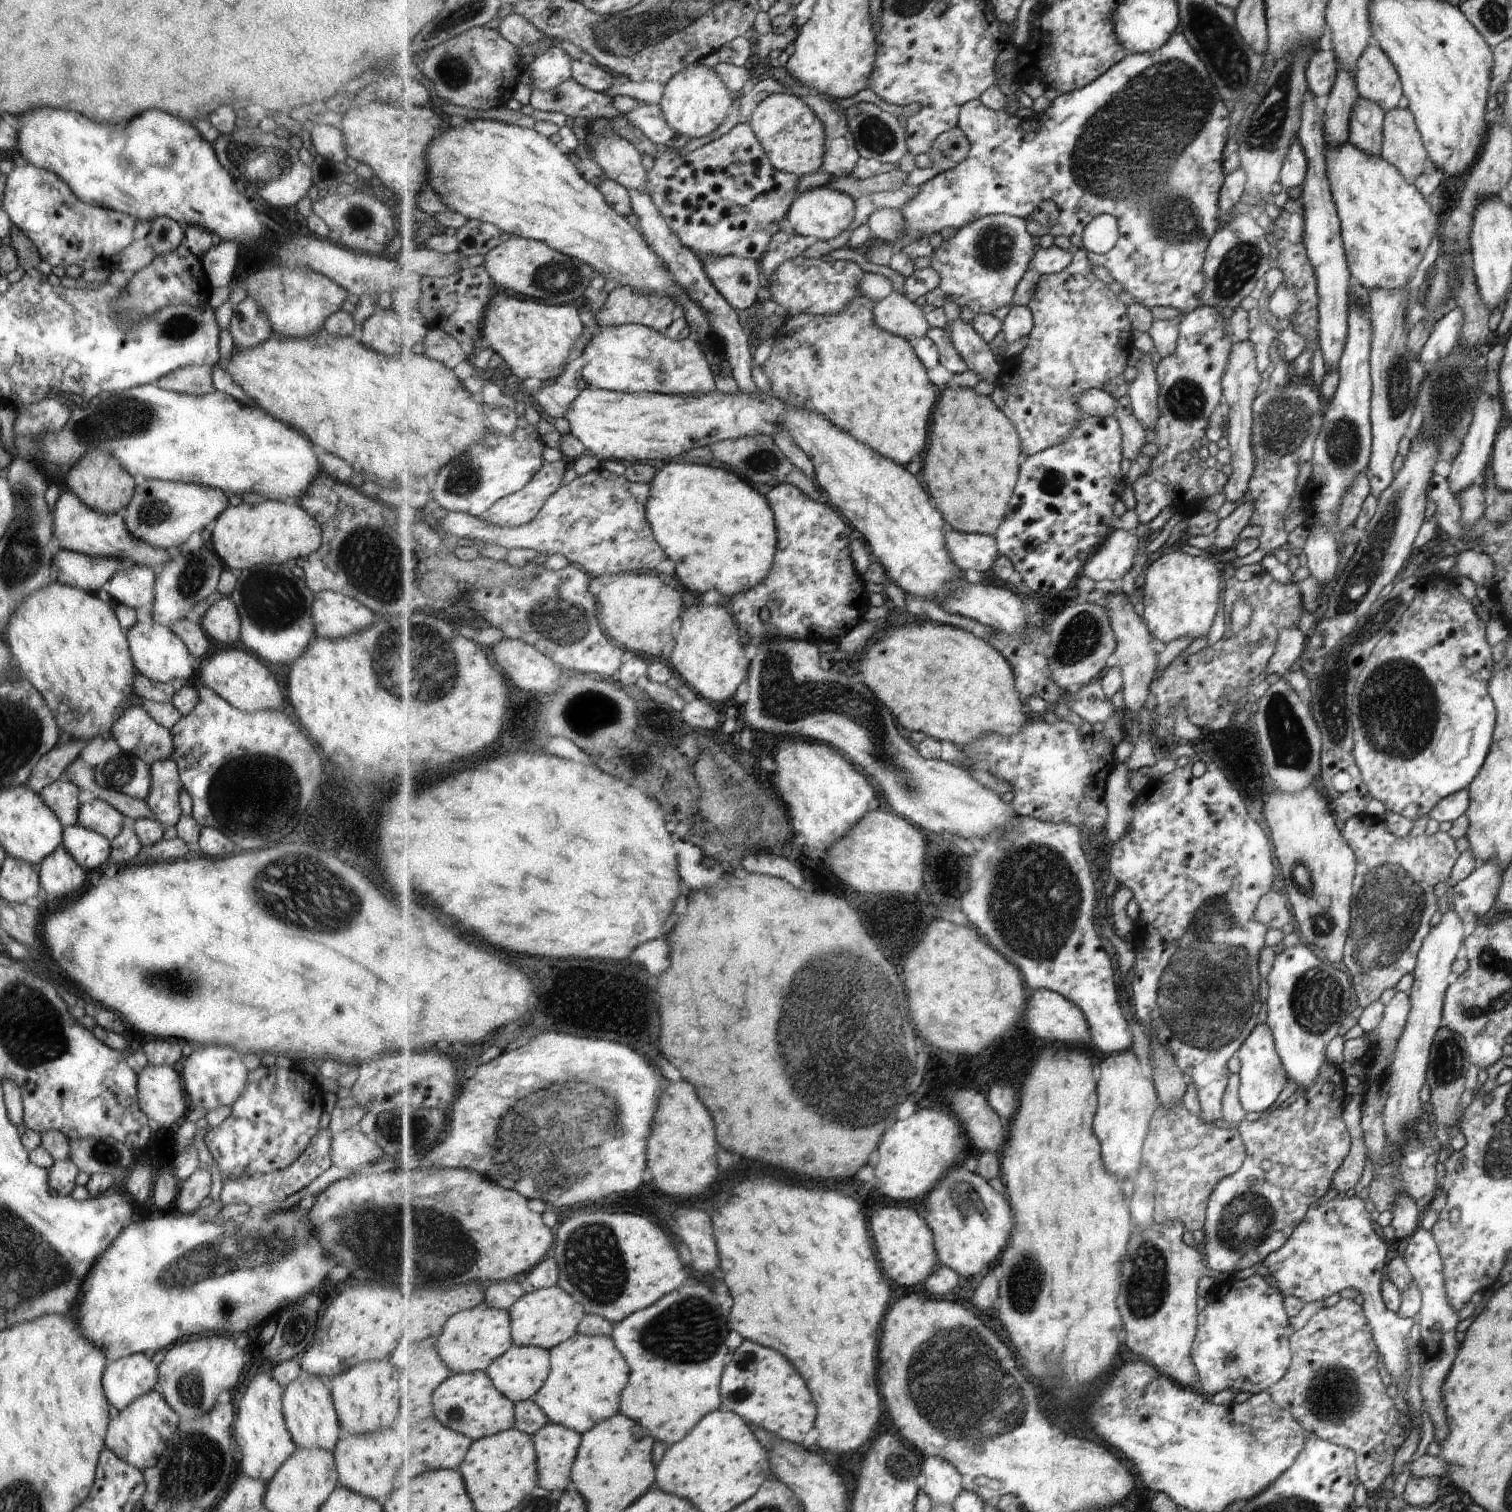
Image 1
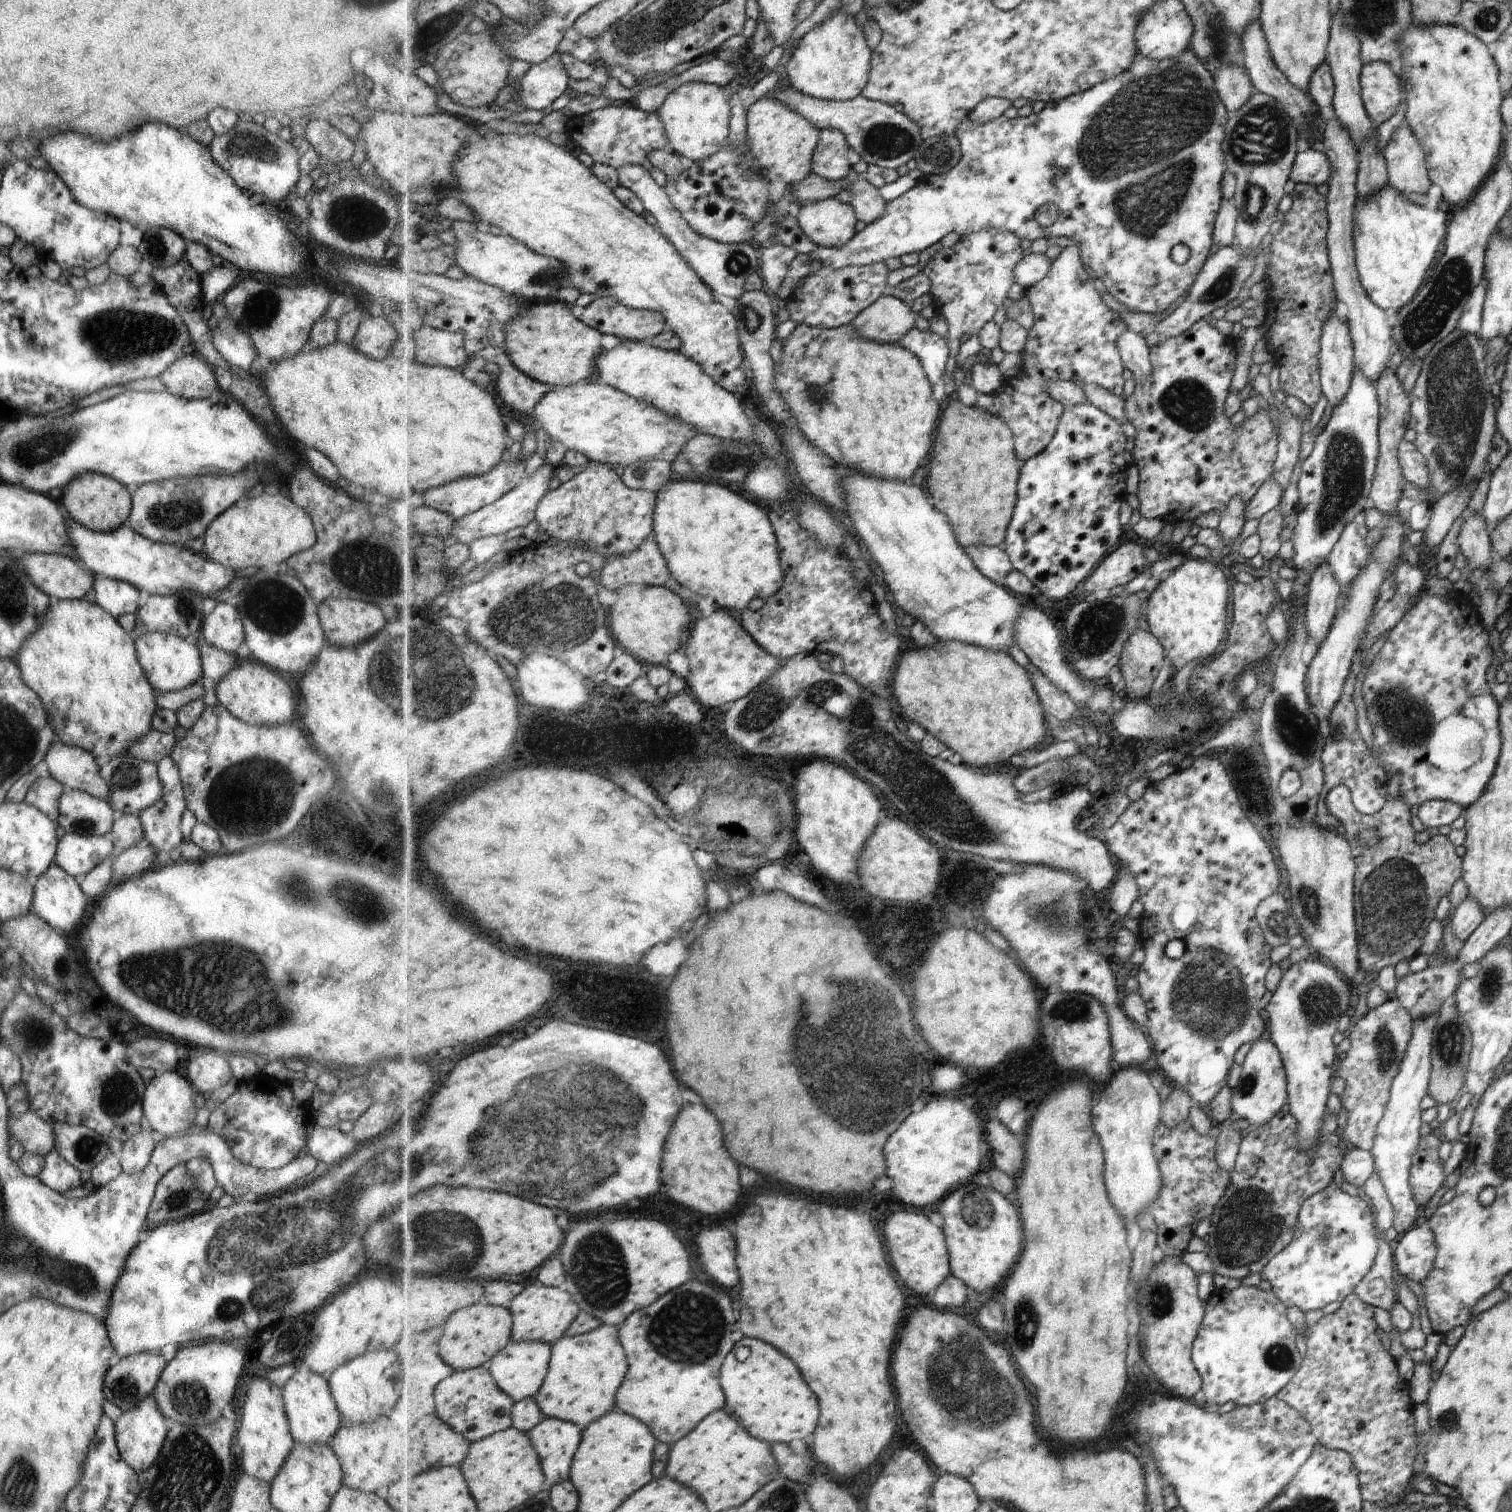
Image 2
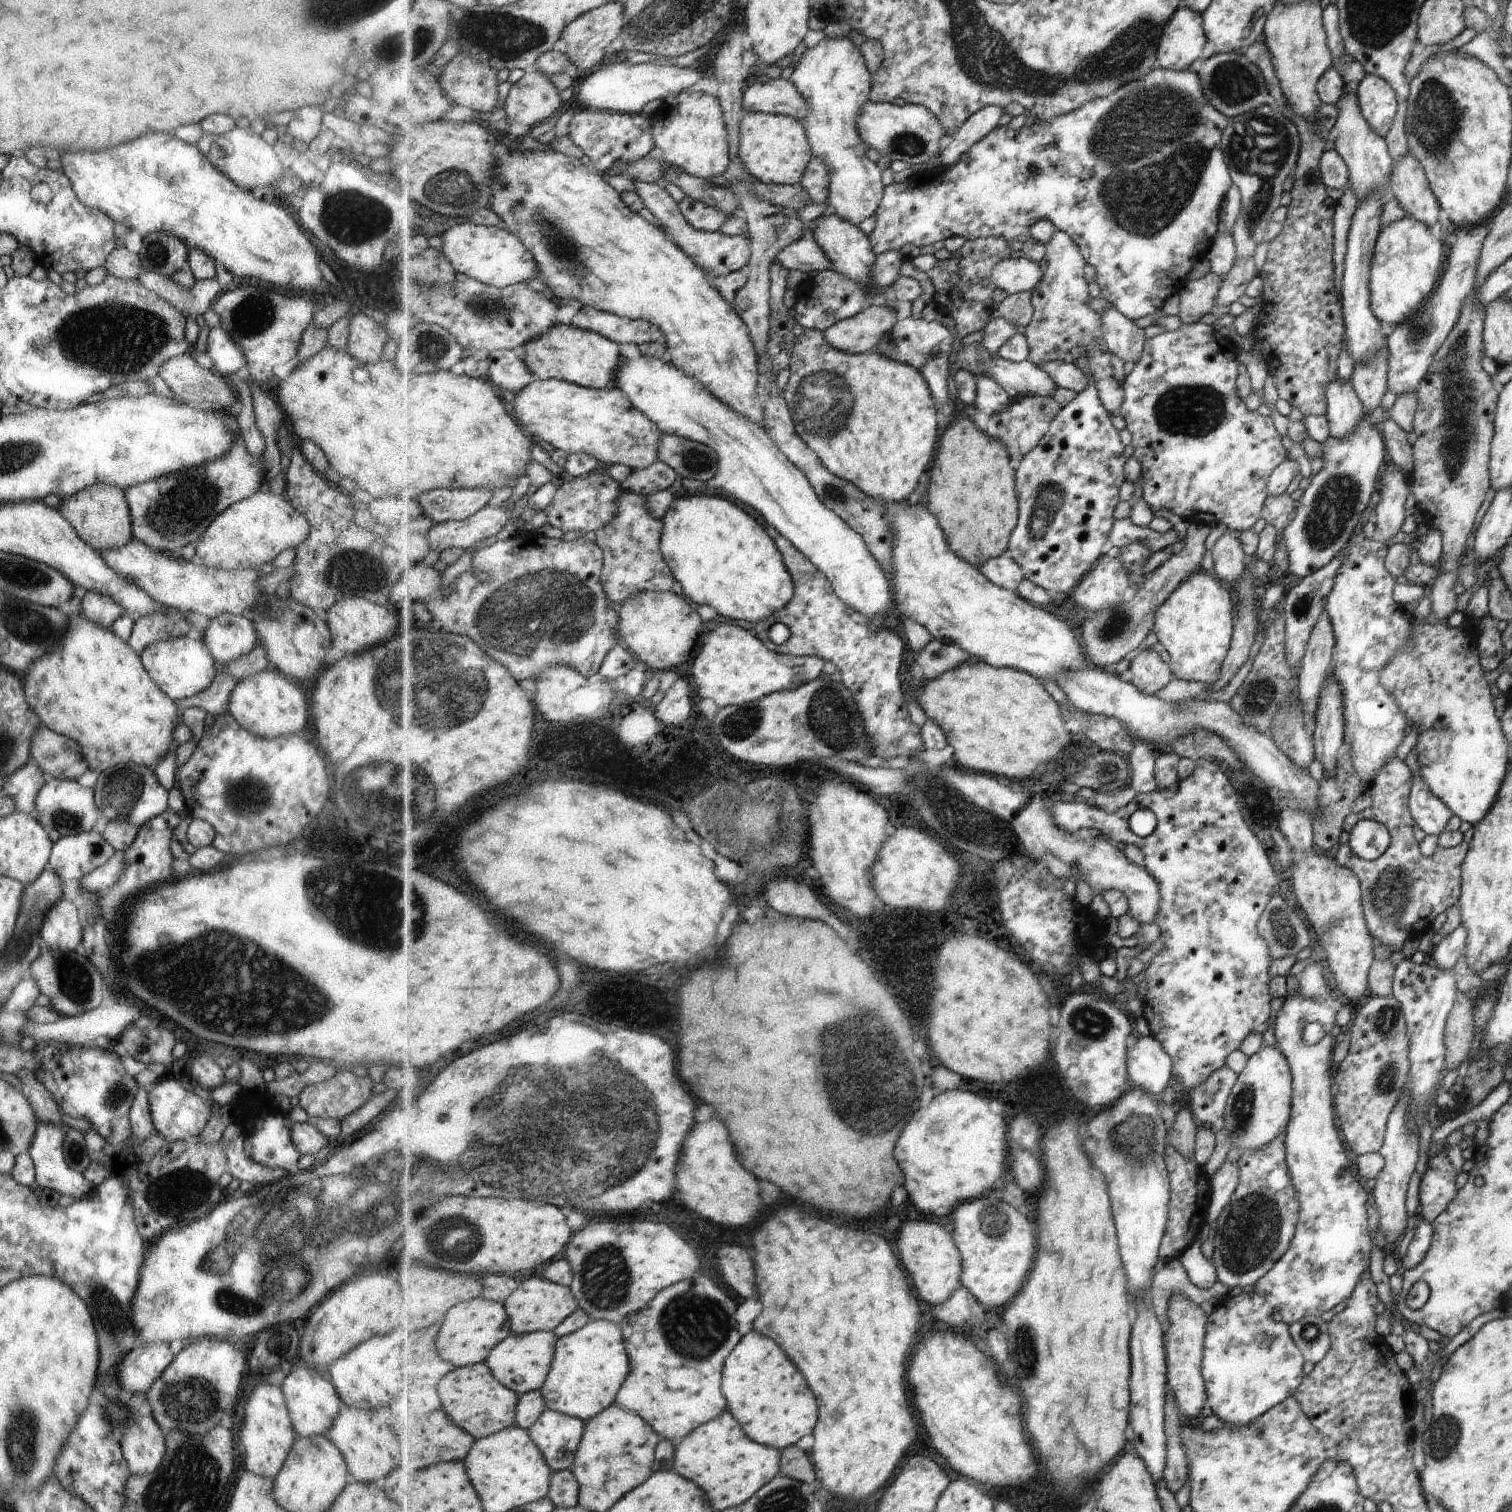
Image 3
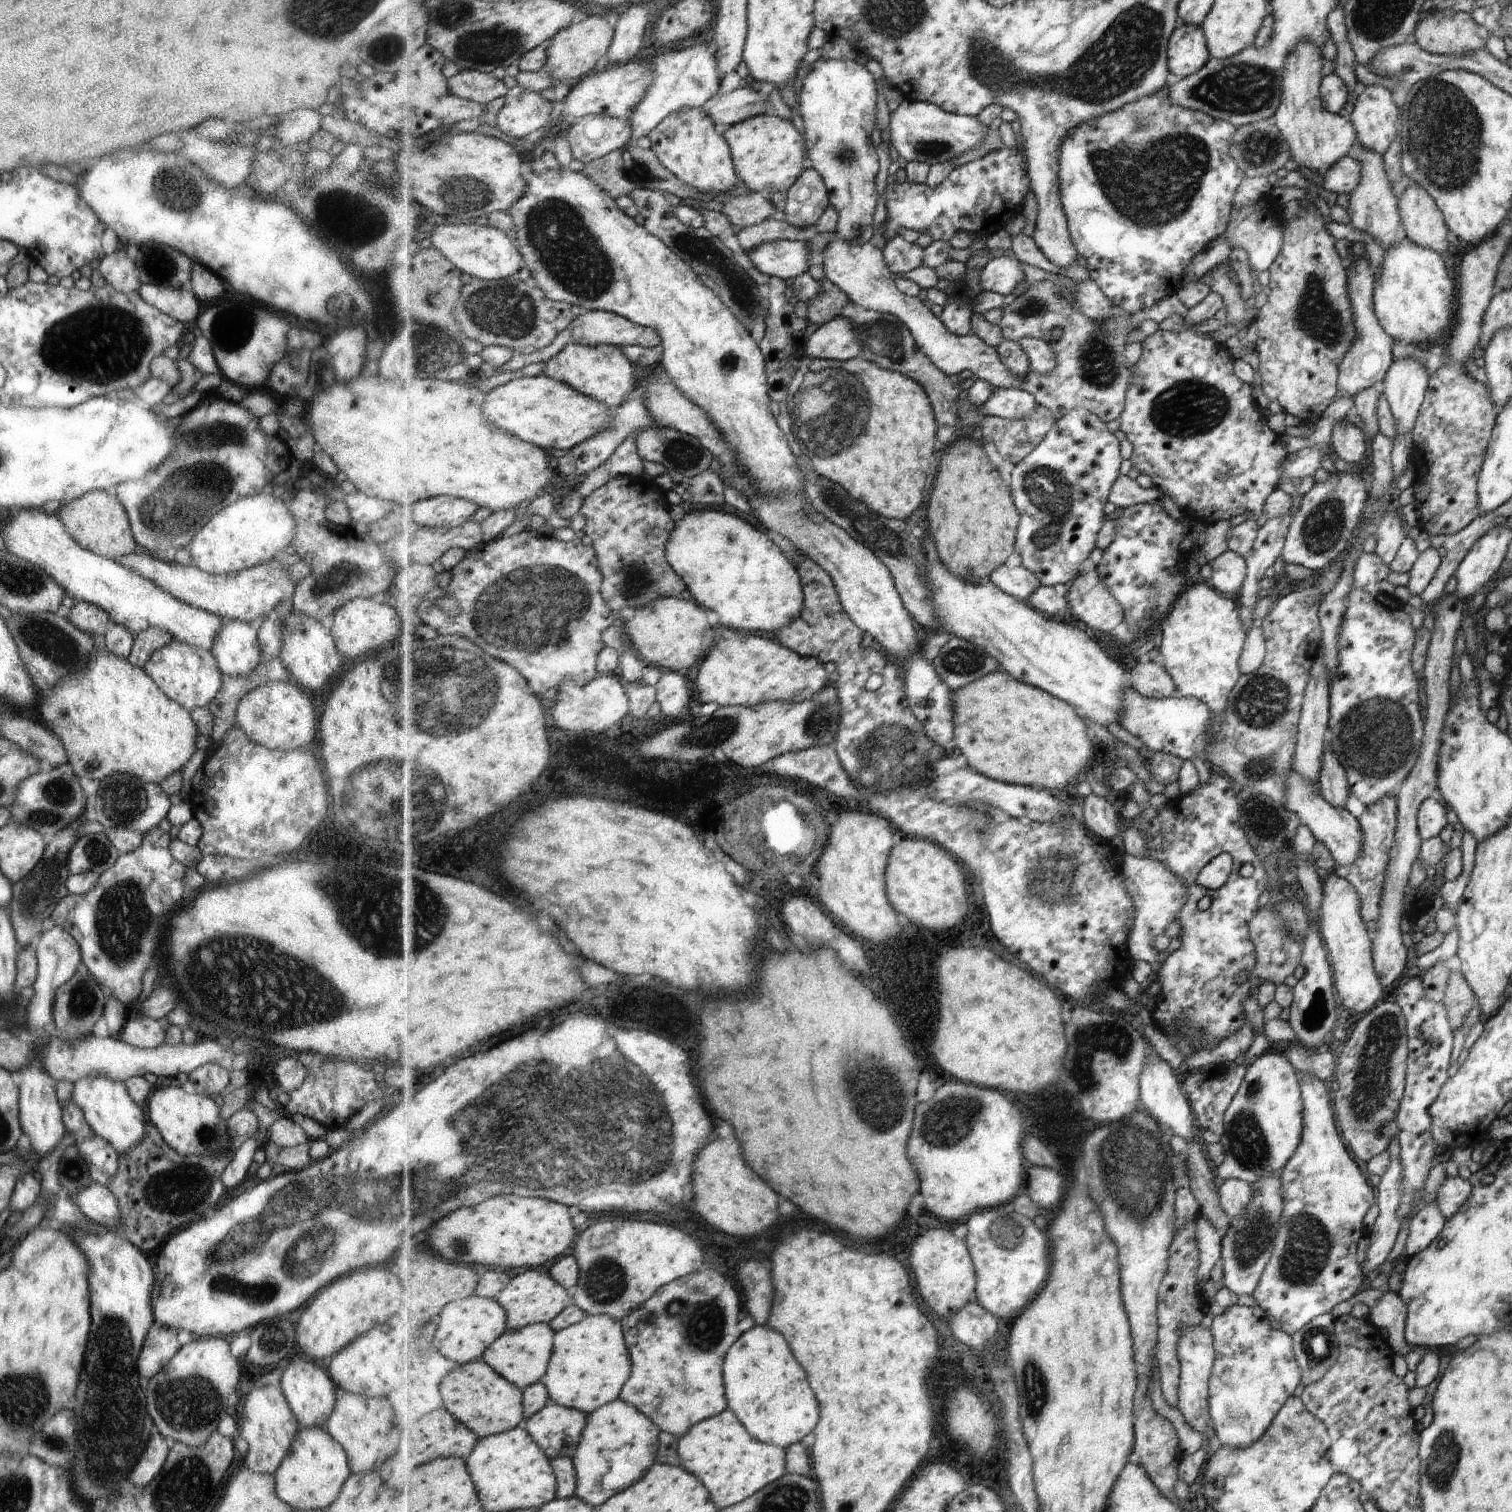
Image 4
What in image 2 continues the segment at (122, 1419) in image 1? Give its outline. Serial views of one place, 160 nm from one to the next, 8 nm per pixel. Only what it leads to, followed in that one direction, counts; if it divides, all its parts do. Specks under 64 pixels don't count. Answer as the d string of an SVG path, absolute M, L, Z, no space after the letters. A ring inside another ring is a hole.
M152 1394L141 1400L134 1408L123 1411L115 1422L117 1447L123 1460L137 1472L150 1468L162 1450L169 1427L170 1421L163 1415Z

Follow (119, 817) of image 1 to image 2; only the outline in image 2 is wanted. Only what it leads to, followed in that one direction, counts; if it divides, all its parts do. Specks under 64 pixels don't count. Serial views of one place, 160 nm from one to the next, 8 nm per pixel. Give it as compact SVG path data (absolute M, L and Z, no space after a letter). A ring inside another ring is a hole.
M68 787L60 797L59 811L57 824L66 833L80 836L110 835L115 821L113 808L108 802Z

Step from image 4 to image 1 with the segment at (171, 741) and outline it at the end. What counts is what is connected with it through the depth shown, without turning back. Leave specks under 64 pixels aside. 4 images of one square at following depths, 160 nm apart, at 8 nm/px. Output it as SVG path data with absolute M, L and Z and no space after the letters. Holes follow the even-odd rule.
M52 578L50 585L35 590L31 595L21 600L21 603L15 608L15 612L10 615L7 629L4 632L4 638L9 644L14 660L17 661L21 676L30 681L34 688L40 692L44 700L51 708L58 726L62 727L64 732L70 734L70 739L82 739L90 742L94 737L101 736L106 739L111 736L109 730L114 721L130 706L136 702L133 694L133 680L136 674L136 668L130 652L129 642L125 630L120 626L118 617L109 603L102 601L97 594L86 592L77 586L63 585Z

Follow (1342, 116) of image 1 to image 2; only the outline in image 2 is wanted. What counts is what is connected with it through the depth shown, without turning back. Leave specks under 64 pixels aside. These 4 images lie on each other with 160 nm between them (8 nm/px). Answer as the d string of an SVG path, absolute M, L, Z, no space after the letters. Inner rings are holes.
M1333 106L1325 108L1328 124L1325 128L1325 138L1322 142L1322 151L1330 162L1330 180L1328 180L1328 194L1326 194L1327 214L1329 228L1327 232L1327 254L1333 277L1334 291L1337 301L1348 306L1347 325L1352 340L1354 354L1354 367L1362 372L1364 378L1375 385L1380 374L1387 369L1391 346L1391 324L1387 323L1385 310L1379 308L1368 298L1356 269L1354 253L1354 204L1356 204L1356 190L1359 160L1357 150L1352 144L1350 134L1346 134L1346 128L1338 124Z

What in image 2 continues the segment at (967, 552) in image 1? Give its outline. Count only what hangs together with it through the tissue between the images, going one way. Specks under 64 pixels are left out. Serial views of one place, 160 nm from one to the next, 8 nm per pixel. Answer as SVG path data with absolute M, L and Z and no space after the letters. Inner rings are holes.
M979 544L966 547L966 552L973 557L977 567L993 581L1004 585L1005 578L1015 568L1004 546Z

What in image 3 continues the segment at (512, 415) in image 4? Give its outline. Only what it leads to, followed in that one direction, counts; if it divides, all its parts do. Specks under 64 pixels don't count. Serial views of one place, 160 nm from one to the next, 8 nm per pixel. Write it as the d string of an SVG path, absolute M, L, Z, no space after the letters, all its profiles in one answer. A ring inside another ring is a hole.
M536 380L508 405L515 420L534 439L544 440L555 447L568 452L570 455L585 453L600 458L605 464L627 465L632 470L646 470L652 468L660 460L660 438L665 432L654 420L646 416L640 408L636 408L619 387L608 390L598 390L584 387L564 380Z

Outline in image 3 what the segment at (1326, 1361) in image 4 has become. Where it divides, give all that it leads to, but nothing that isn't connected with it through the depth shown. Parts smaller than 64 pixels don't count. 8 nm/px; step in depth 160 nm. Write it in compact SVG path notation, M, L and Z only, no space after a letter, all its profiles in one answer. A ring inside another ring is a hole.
M1308 1316L1289 1326L1292 1341L1304 1356L1304 1360L1312 1362L1314 1366L1326 1356L1332 1346L1328 1323L1322 1316Z

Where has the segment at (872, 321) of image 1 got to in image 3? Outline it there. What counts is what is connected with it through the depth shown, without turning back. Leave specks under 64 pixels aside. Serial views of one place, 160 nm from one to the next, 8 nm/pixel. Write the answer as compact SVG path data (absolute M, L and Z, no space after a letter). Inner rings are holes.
M805 329L797 337L791 362L791 376L784 396L791 402L798 434L820 456L822 464L879 501L898 502L916 492L922 474L936 458L940 438L940 412L926 378L914 366L875 351L861 354L837 351L825 342L821 331L812 329Z

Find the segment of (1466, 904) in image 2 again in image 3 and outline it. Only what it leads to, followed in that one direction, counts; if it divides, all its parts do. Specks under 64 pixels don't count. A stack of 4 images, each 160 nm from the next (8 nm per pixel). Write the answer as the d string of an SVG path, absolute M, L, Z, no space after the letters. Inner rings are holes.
M1460 925L1454 932L1450 932L1446 938L1436 942L1432 952L1436 968L1440 968L1440 970L1453 968L1465 952L1466 938L1466 928Z

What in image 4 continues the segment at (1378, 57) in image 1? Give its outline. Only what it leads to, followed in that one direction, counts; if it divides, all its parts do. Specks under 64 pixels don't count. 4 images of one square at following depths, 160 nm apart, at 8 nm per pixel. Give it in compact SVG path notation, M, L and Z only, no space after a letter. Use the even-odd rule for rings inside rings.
M1370 84L1359 94L1348 120L1357 141L1382 157L1399 136L1395 126L1399 112L1391 92L1379 84Z

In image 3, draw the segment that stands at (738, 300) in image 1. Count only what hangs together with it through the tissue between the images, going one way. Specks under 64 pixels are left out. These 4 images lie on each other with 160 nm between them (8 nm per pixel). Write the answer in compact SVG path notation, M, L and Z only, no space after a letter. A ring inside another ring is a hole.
M636 182L638 193L645 201L645 206L664 224L664 228L676 238L676 243L707 272L716 276L728 276L732 272L746 268L753 256L753 241L749 234L724 236L722 232L705 232L694 228L682 213L680 203L676 202L664 188L652 182Z

